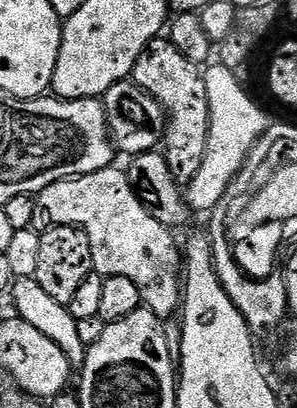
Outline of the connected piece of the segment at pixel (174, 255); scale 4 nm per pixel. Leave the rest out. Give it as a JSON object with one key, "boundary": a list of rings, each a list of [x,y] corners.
{"boundary":[[[118,167],[102,169],[89,175],[71,177],[65,181],[58,181],[45,187],[37,194],[37,209],[40,214],[48,217],[51,225],[72,225],[85,235],[89,235],[89,243],[93,247],[94,272],[100,273],[104,279],[109,277],[124,277],[133,279],[137,287],[143,292],[143,305],[152,309],[161,319],[168,319],[180,312],[183,299],[183,281],[181,270],[185,265],[185,257],[181,252],[181,245],[175,242],[175,237],[170,228],[162,225],[143,206],[143,200],[135,192],[131,178]]]}

